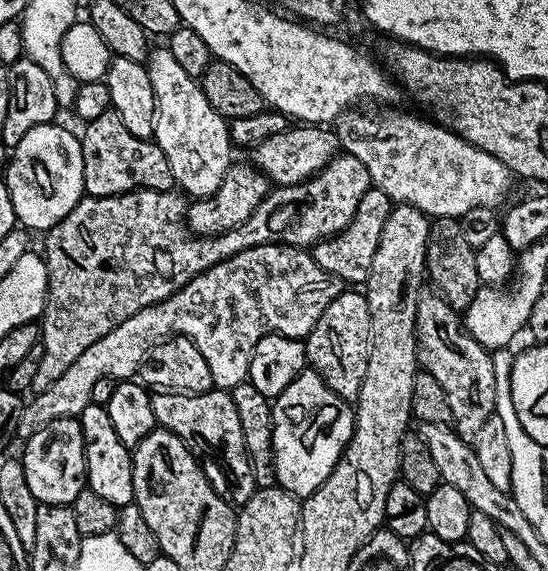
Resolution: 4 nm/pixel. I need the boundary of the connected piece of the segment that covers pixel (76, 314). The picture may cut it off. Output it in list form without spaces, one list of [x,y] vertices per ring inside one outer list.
[[[346,153],[335,155],[305,183],[295,187],[275,187],[268,190],[266,197],[257,205],[253,214],[237,229],[226,231],[220,235],[192,235],[187,230],[186,198],[179,199],[180,192],[169,191],[127,191],[123,195],[106,195],[100,199],[84,197],[71,212],[66,215],[50,231],[46,232],[47,251],[47,304],[41,316],[41,365],[37,365],[37,373],[33,377],[30,390],[44,391],[93,345],[93,341],[101,341],[105,333],[117,329],[121,321],[133,317],[141,309],[154,303],[160,303],[173,293],[177,293],[191,279],[195,279],[202,271],[213,265],[249,249],[253,245],[266,243],[288,243],[290,247],[310,249],[322,239],[345,230],[349,221],[357,213],[357,205],[361,205],[361,197],[372,186],[369,169],[357,161],[357,157]]]

